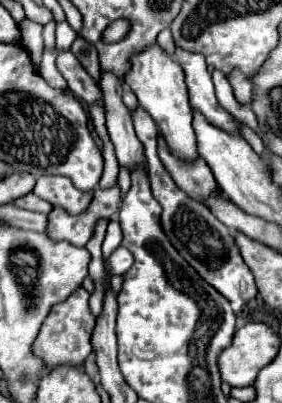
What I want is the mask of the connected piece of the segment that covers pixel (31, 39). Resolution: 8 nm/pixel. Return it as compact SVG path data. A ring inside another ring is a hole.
M23 20L19 24L21 28L21 42L25 44L25 48L29 50L31 54L31 62L35 68L39 68L39 60L41 60L41 48L43 48L43 38L41 38L41 30L43 26L37 24L37 22L31 22L31 20Z

